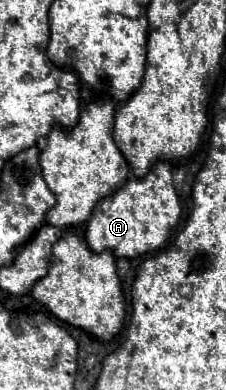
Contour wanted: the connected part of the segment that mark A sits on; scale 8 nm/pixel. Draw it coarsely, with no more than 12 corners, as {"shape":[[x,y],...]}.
{"shape":[[172,164],[96,204],[86,224],[94,252],[118,258],[164,246],[180,200]]}

